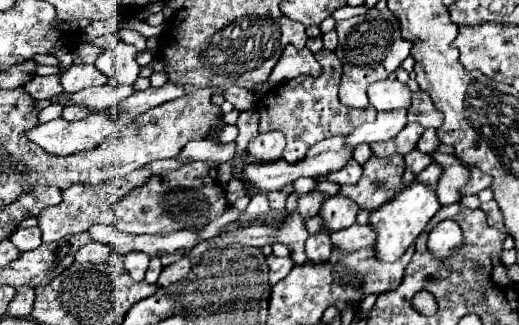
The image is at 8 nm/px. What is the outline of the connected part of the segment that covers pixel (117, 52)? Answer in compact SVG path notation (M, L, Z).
M118 42L114 48L104 50L94 66L108 76L110 86L134 84L140 72L140 66L136 64L136 48L126 42Z

